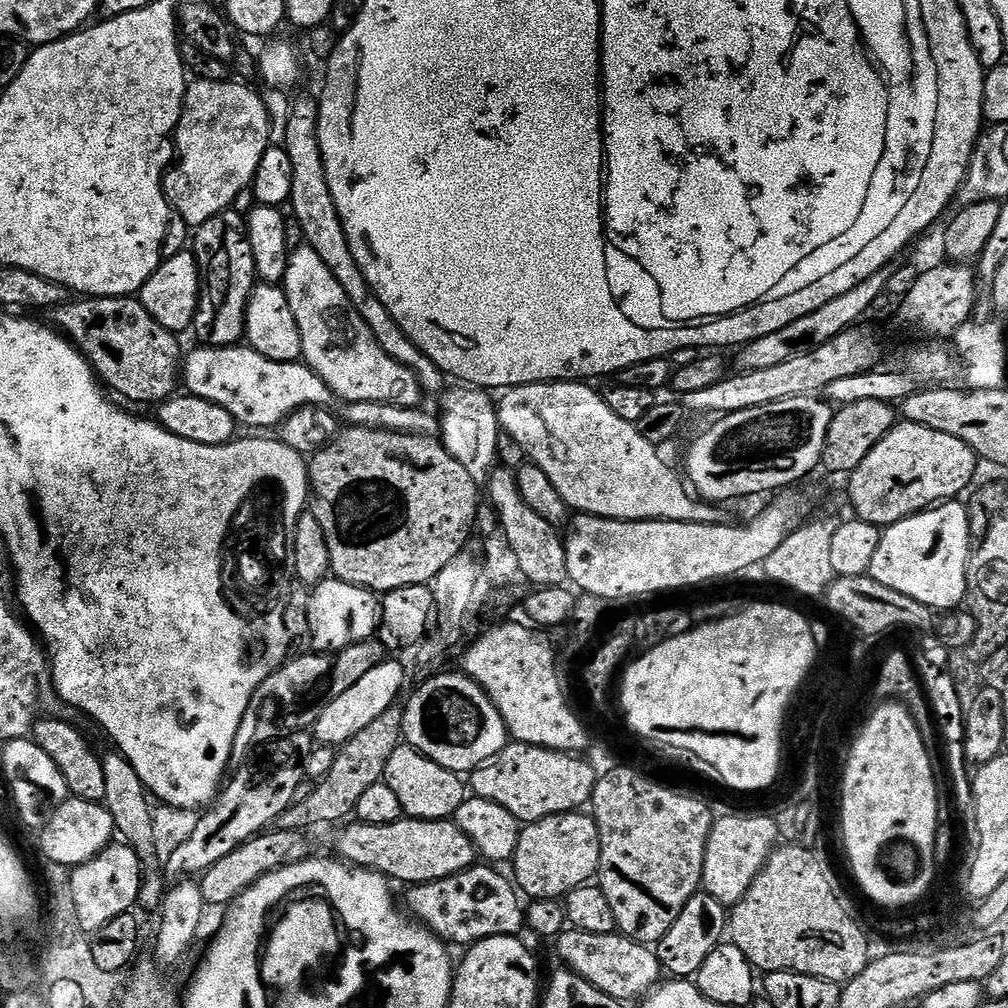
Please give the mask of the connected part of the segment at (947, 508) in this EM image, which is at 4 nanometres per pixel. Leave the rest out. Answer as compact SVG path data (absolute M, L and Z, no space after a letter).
M959 499L941 502L902 522L887 525L881 531L881 541L867 575L872 576L874 582L882 582L882 586L890 586L890 590L898 590L898 594L906 594L906 598L914 598L914 602L922 602L930 609L959 609L968 595L968 560L972 557L970 518L967 507L960 503Z

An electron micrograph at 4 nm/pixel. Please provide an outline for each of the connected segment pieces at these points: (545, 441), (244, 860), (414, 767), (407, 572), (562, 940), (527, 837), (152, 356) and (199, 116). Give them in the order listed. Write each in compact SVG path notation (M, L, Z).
M553 382L551 384L519 384L517 388L509 388L503 393L502 398L499 397L498 409L501 429L514 442L518 442L518 446L522 446L525 457L536 467L543 470L546 478L550 478L550 482L554 482L554 490L558 490L558 494L563 498L569 509L575 510L577 513L585 516L601 516L602 518L610 518L611 520L677 520L678 522L692 522L697 519L696 504L697 501L690 495L689 489L686 487L685 481L676 477L676 472L660 457L661 449L655 444L646 442L646 438L642 438L639 427L630 422L626 422L626 418L618 418L618 414L614 414L614 410L610 410L610 406L604 401L603 395L599 391L592 389L593 385L588 382Z
M265 830L259 836L248 840L238 850L230 850L222 862L214 862L198 880L205 905L221 904L227 906L236 899L238 894L245 892L258 878L270 874L279 868L297 864L299 860L309 859L313 855L312 840L307 831L291 832L290 830Z
M404 742L396 748L386 763L383 783L394 790L398 802L402 802L404 816L413 820L447 820L455 817L458 806L466 798L466 784L461 773L452 772L446 766L438 766L426 754Z
M345 427L332 443L311 457L308 464L308 487L310 515L318 518L318 526L322 526L322 534L326 534L326 550L330 550L331 575L337 580L368 588L377 594L393 592L402 586L432 582L442 568L462 551L473 535L471 532L472 523L476 520L478 485L470 478L465 467L447 452L441 441L431 436L421 436L414 432L388 432L384 428Z
M569 927L555 937L554 944L561 962L564 963L561 965L567 966L586 982L602 990L602 994L615 1000L639 1001L661 983L662 969L655 951L647 944L634 942L629 936L616 932L590 934L580 928Z
M577 810L523 825L510 867L517 889L525 897L560 900L567 896L575 888L589 883L600 871L600 835L596 817L587 811Z
M93 296L77 301L55 309L51 323L80 349L97 377L117 397L159 406L177 395L182 384L182 351L177 333L158 326L146 306L132 296Z
M199 78L193 79L189 83L186 94L184 95L184 105L182 106L182 114L180 115L180 121L176 127L176 134L174 137L174 152L178 157L178 164L180 160L180 169L176 173L171 173L170 179L166 184L166 191L168 194L168 200L172 204L173 210L184 219L185 224L188 225L189 229L195 230L201 228L206 222L210 222L210 218L214 218L214 214L219 212L229 211L234 203L235 198L242 190L251 188L252 179L254 174L258 170L258 162L262 162L262 154L266 154L266 150L270 147L270 140L268 135L272 132L272 124L268 121L268 108L260 101L260 96L252 88L247 88L244 84L232 84L231 79L226 80L202 80Z

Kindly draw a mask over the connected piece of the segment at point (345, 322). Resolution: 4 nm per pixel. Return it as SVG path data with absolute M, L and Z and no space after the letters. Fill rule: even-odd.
M307 246L293 251L288 258L286 274L282 281L282 287L286 298L290 302L290 311L294 314L294 322L298 322L298 334L302 334L302 360L309 368L314 369L318 378L330 386L333 397L344 399L348 404L358 402L378 402L379 404L393 404L403 408L420 408L420 399L426 396L423 388L420 387L420 379L413 374L406 366L394 362L382 346L370 334L370 326L362 322L358 310L346 298L346 290L338 286L338 278L330 274L330 266L314 254L314 250Z

